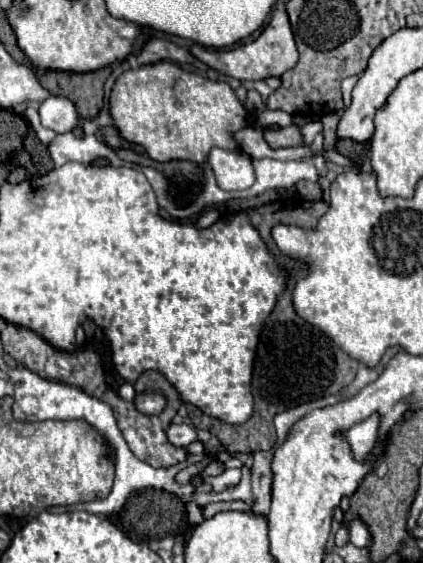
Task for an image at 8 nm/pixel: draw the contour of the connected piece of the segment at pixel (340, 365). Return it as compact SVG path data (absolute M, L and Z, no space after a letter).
M286 288L276 302L276 308L266 318L264 328L260 332L256 358L254 358L254 374L252 374L252 390L254 390L254 416L244 424L224 424L218 418L206 416L196 406L186 404L188 416L196 428L208 430L214 434L228 452L248 452L254 454L258 450L270 450L276 444L274 432L274 416L276 412L284 412L298 404L318 400L322 396L338 394L346 388L356 376L358 362L354 362L348 354L338 350L326 334L318 328L302 322L298 314L294 314L290 306L290 288Z

